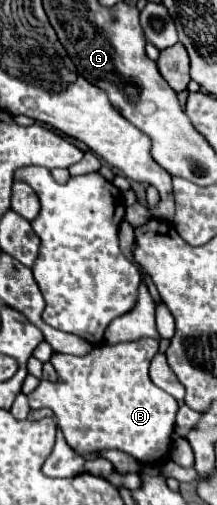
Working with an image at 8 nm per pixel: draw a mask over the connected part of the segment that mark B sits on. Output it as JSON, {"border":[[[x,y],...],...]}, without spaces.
{"border":[[[139,338],[131,342],[121,342],[121,344],[95,346],[85,356],[53,354],[51,364],[59,374],[59,382],[51,384],[41,380],[37,390],[33,390],[27,396],[29,406],[51,408],[67,444],[79,454],[91,454],[103,448],[117,448],[131,454],[139,462],[149,462],[149,464],[155,462],[161,466],[167,462],[167,454],[171,450],[171,434],[175,428],[173,424],[175,424],[175,414],[179,406],[173,396],[157,388],[149,378],[149,362],[157,354],[157,348],[159,348],[159,340]]]}

